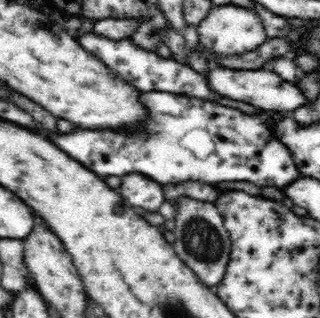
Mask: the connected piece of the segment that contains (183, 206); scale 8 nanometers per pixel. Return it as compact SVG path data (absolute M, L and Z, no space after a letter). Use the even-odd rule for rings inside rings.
M179 197L176 200L174 220L175 228L172 232L175 242L172 248L203 284L213 288L223 278L231 254L231 240L221 213L214 203Z

